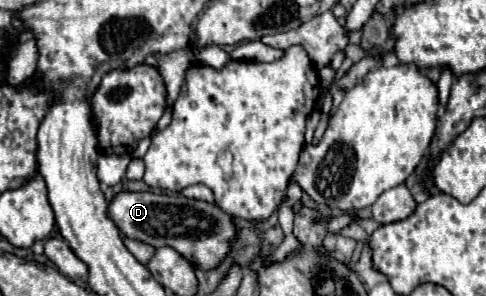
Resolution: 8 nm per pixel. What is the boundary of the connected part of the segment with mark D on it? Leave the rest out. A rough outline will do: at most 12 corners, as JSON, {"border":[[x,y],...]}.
{"border":[[118,192],[108,218],[126,238],[216,268],[236,234],[222,208]]}

